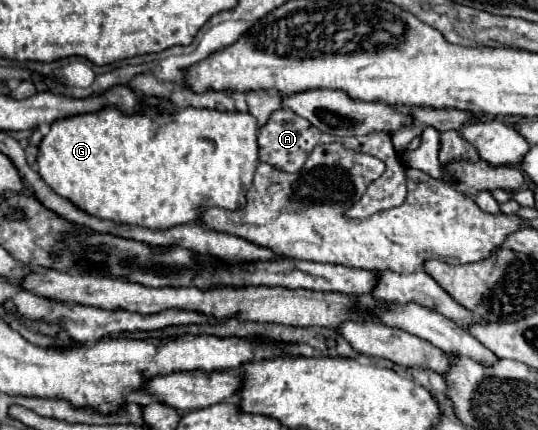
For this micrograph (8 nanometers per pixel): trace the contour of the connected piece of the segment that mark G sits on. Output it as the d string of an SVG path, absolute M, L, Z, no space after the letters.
M187 107L171 115L145 113L125 117L117 109L75 115L55 121L43 137L37 155L41 179L61 197L99 219L129 223L147 229L171 229L201 219L205 207L241 209L245 193L253 183L257 157L257 121L249 113L223 113Z

